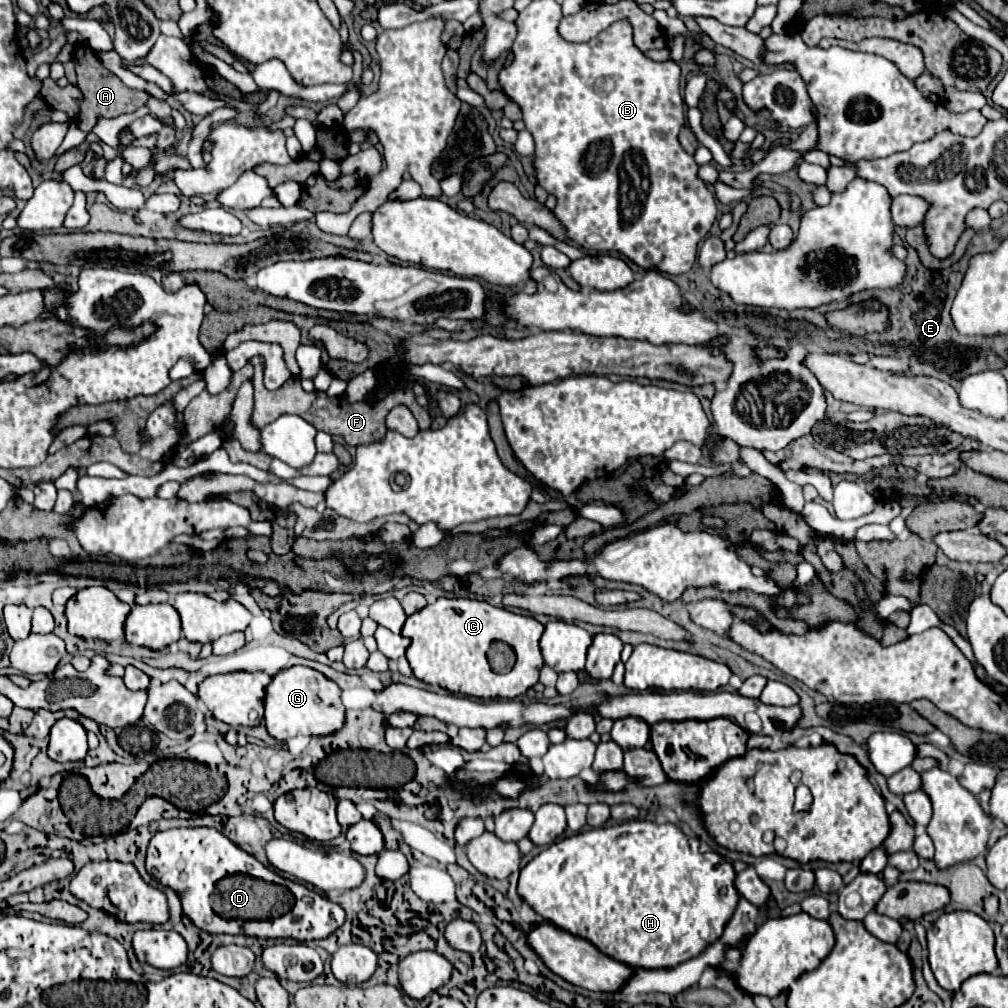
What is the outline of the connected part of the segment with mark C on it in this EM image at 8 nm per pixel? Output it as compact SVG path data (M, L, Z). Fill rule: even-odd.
M438 598L434 604L412 614L402 628L402 634L412 640L406 658L418 680L480 700L512 700L526 694L526 690L538 682L540 668L544 666L538 646L542 632L544 626L532 616L514 614L490 606L488 602L468 598ZM496 640L510 644L518 656L508 674L494 674L490 670L486 652Z

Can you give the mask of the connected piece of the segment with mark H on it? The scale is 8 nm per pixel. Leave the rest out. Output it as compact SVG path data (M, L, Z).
M632 820L632 822L618 824L618 826L592 828L592 830L580 832L576 836L556 840L552 846L544 848L536 858L532 858L522 868L520 880L518 880L518 894L546 922L552 922L554 926L592 942L600 952L604 952L606 956L610 956L622 964L628 964L630 968L674 968L674 966L698 956L700 952L704 952L712 942L716 942L722 936L722 930L724 930L726 922L732 918L732 912L736 910L736 904L740 900L740 894L734 888L734 878L736 878L736 872L734 872L732 864L724 862L716 852L700 852L698 840L686 836L680 826L676 826L676 824L654 824L654 822L646 822L646 820L642 820L642 822Z

